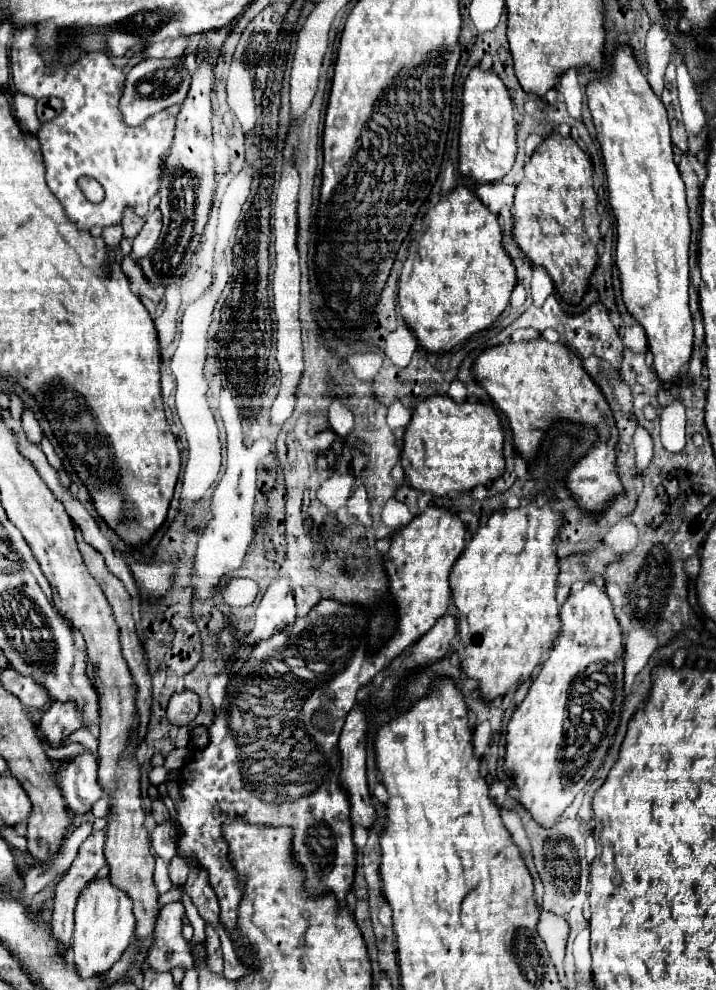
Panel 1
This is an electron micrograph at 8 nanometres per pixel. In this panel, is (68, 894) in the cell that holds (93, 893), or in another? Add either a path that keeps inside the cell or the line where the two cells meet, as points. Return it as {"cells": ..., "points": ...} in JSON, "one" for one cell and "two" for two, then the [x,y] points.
{"cells":"two","points":[[69,954],[72,945],[75,909],[78,898],[82,890],[94,879]]}

